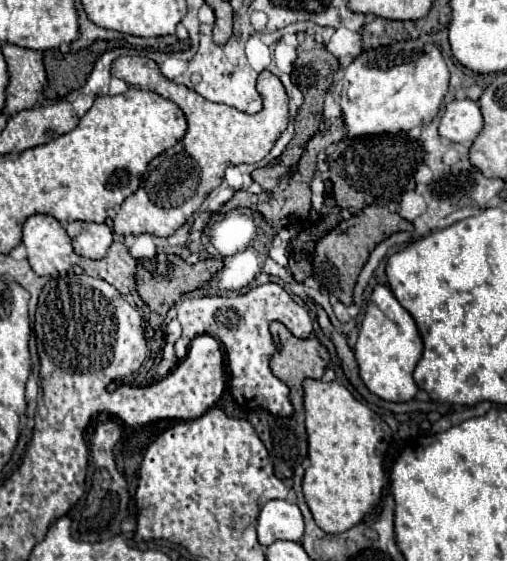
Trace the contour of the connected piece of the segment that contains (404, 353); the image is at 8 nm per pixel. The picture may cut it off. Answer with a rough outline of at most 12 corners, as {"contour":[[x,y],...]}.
{"contour":[[376,285],[354,343],[364,385],[410,401],[422,339]]}

